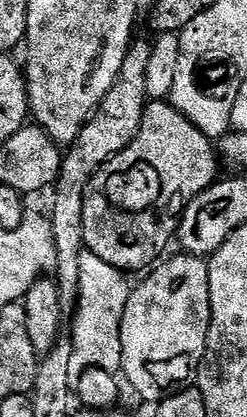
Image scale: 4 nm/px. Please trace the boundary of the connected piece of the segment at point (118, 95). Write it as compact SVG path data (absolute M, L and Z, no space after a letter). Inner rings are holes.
M141 37L134 38L129 44L129 52L123 61L123 69L119 69L119 77L115 85L103 97L103 101L93 112L89 122L81 128L79 137L74 143L68 144L61 160L59 177L52 188L53 212L48 212L49 224L53 227L53 240L56 243L57 262L55 264L55 282L61 289L62 312L74 310L77 292L81 285L81 257L86 254L85 237L83 235L83 197L87 185L99 173L99 169L111 157L115 157L139 133L139 125L143 125L145 104L150 102L147 91L147 67L151 60L153 43Z

